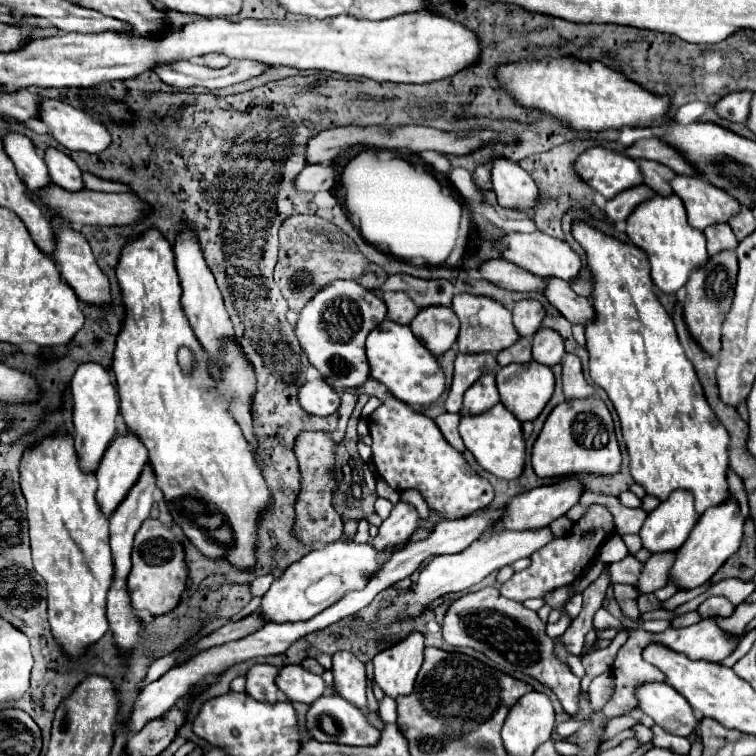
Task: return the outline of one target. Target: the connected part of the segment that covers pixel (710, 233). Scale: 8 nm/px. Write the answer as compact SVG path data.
M718 222L716 226L708 226L704 230L704 236L708 240L708 254L718 254L722 250L734 250L738 246L736 236L732 234L730 226L726 222Z

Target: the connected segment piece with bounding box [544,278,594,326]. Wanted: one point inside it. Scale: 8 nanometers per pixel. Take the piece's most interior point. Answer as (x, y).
(578, 310)

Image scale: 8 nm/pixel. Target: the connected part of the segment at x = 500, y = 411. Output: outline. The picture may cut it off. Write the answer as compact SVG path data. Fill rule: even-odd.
M498 402L494 408L482 412L482 414L462 414L458 432L460 432L466 448L474 454L476 462L484 470L488 470L494 476L504 478L504 480L516 480L522 474L524 456L526 456L522 424L504 408L504 404Z

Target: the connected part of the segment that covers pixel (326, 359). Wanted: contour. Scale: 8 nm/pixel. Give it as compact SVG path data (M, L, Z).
M334 280L328 286L324 286L302 308L300 318L296 322L296 338L298 338L298 342L302 346L302 350L306 352L310 364L324 378L336 380L340 386L346 386L346 388L362 386L368 380L368 376L370 376L370 366L368 366L366 354L364 354L364 342L366 342L366 336L370 334L370 330L374 330L384 318L386 318L386 308L384 308L384 302L380 300L380 296L376 296L370 290L366 290L356 280Z

